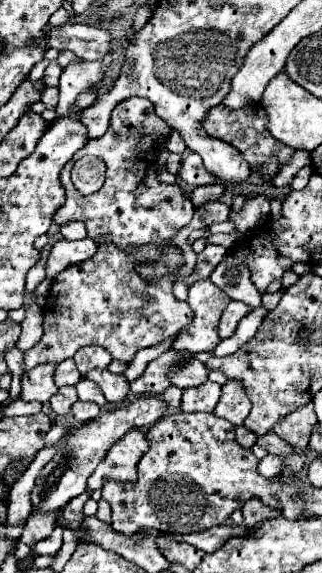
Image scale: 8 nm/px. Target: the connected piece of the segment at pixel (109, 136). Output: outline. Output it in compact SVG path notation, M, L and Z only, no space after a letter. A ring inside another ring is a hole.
M141 97L127 99L125 103L119 103L113 109L107 133L101 139L91 139L81 151L75 153L75 157L61 171L65 205L55 213L53 221L57 225L81 221L85 223L87 235L93 241L111 243L111 239L115 239L115 245L129 255L137 253L139 247L149 243L161 245L165 251L161 261L137 267L143 279L159 279L179 271L183 255L177 247L169 247L169 239L173 237L173 233L185 227L195 213L193 203L189 203L189 199L177 185L167 185L157 179L157 143L161 139L167 139L169 133L169 125L157 117L153 103ZM85 155L99 157L101 161L105 161L107 167L105 183L93 195L77 193L75 185L71 183L73 163Z

